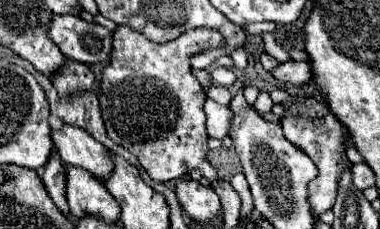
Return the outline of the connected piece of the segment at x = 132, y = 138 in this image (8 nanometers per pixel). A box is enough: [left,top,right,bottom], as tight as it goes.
[100,25,222,183]

